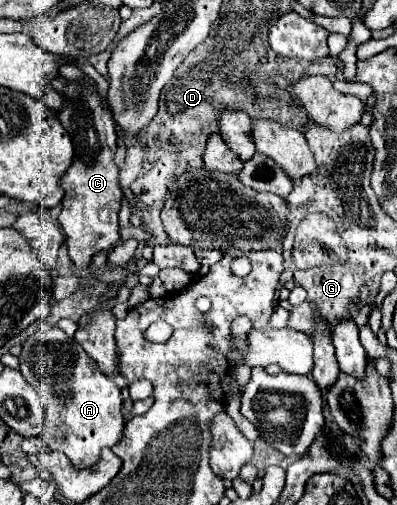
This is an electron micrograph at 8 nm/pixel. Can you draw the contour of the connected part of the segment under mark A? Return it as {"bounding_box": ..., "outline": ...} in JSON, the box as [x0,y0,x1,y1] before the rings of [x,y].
{"bounding_box":[20,328,124,468],"outline":[[[50,328],[48,332],[40,332],[30,336],[24,342],[20,354],[20,372],[22,376],[38,390],[44,406],[46,406],[46,422],[40,438],[50,450],[58,450],[66,454],[74,466],[90,468],[100,460],[102,448],[114,448],[124,438],[124,416],[122,416],[122,398],[116,384],[112,384],[96,366],[96,362],[74,342],[74,338],[66,336],[60,328]]]}

